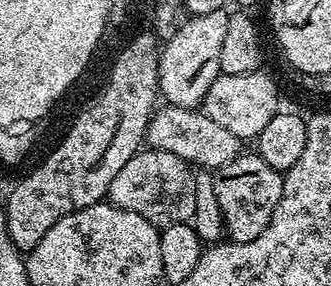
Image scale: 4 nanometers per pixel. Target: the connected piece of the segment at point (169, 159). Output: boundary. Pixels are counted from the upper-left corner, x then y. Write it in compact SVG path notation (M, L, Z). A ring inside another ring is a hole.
M162 148L150 149L143 150L140 154L139 151L132 153L131 158L125 160L122 168L107 183L105 191L106 201L120 212L141 216L151 226L156 228L166 228L178 222L191 222L194 216L195 192L197 187L197 180L191 175L193 173L192 167L184 162L182 158L178 158L176 154L168 153L167 150Z

